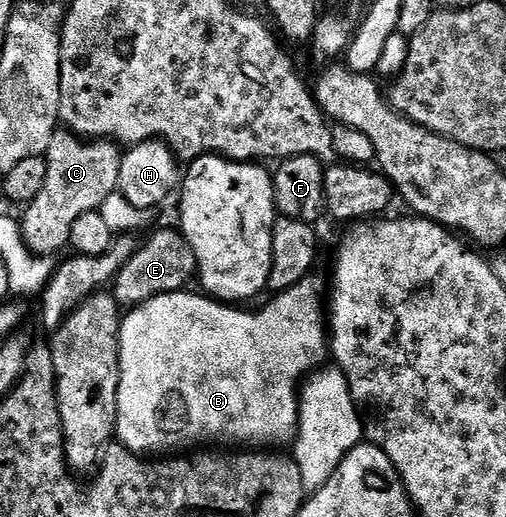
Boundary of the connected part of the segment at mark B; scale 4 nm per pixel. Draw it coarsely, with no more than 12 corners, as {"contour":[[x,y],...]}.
{"contour":[[310,273],[257,311],[172,291],[121,320],[134,453],[296,440],[330,358]]}

